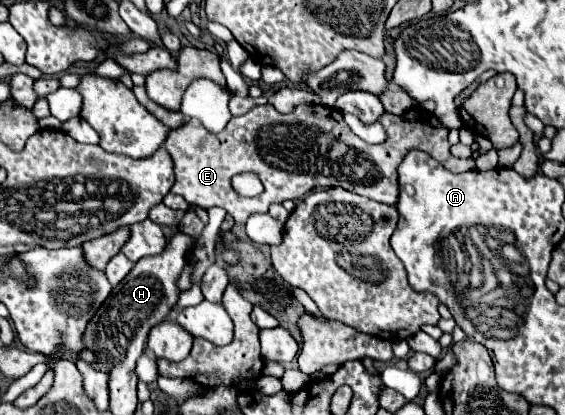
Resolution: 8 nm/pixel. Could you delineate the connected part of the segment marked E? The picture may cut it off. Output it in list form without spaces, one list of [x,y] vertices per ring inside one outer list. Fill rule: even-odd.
[[[271,104],[265,106],[253,106],[247,114],[243,116],[233,116],[229,124],[221,132],[209,132],[199,120],[187,120],[183,128],[171,130],[165,148],[173,156],[175,162],[175,184],[171,188],[173,194],[183,196],[191,206],[201,206],[201,208],[225,208],[237,224],[245,224],[247,218],[255,212],[267,212],[269,204],[273,202],[285,202],[285,200],[297,200],[311,192],[313,188],[333,188],[341,186],[349,192],[355,192],[359,196],[365,196],[375,202],[383,202],[389,206],[395,206],[399,200],[399,182],[397,182],[397,168],[403,162],[405,154],[409,150],[423,150],[429,156],[433,156],[437,162],[441,162],[447,170],[451,172],[465,172],[475,168],[473,158],[455,158],[451,156],[449,140],[447,134],[449,130],[429,112],[423,108],[415,106],[409,112],[395,116],[385,112],[378,120],[385,130],[387,130],[387,142],[383,144],[367,144],[361,138],[357,138],[349,126],[343,120],[343,114],[337,108],[329,106],[313,106],[313,104],[299,104],[293,108],[289,114],[277,112]],[[241,172],[253,172],[259,176],[263,184],[263,194],[259,194],[255,200],[245,200],[245,196],[237,194],[231,188],[231,178]]]

